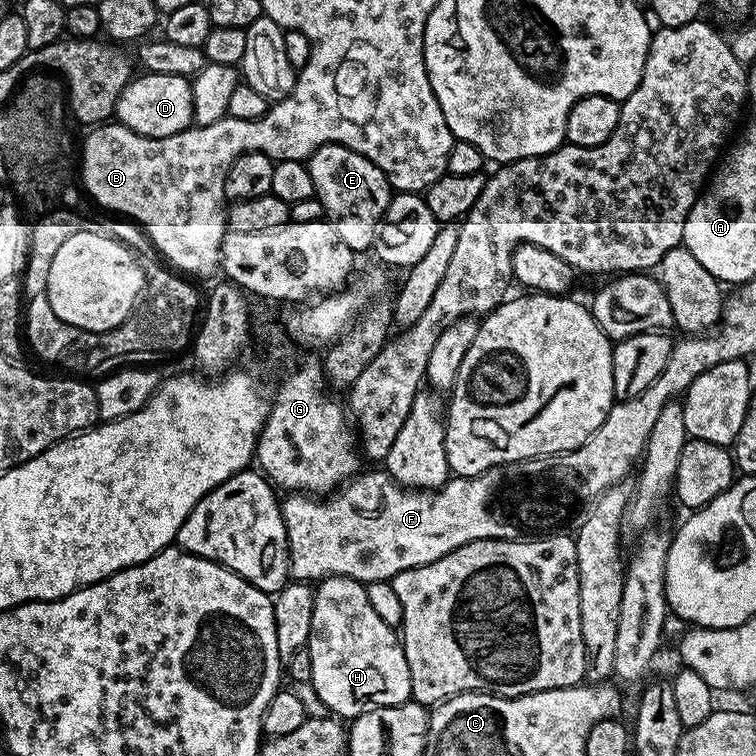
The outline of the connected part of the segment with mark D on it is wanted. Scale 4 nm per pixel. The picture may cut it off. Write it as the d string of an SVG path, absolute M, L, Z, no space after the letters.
M144 72L129 81L116 103L115 119L146 138L170 138L193 127L192 86L187 76Z

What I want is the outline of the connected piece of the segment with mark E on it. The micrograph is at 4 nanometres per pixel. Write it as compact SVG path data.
M323 144L307 161L308 173L314 182L315 199L322 202L326 219L342 237L342 242L350 246L354 254L361 254L376 242L379 228L394 189L388 183L386 174L370 158L358 154L341 144Z

